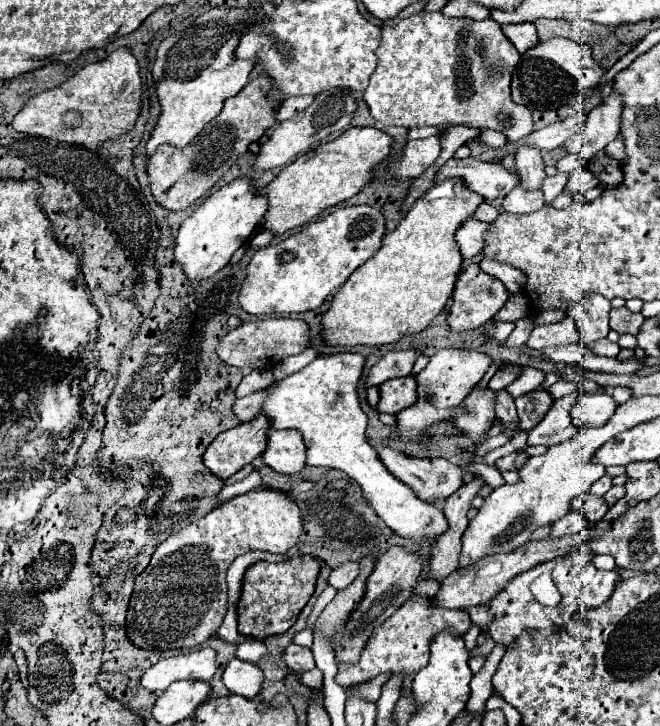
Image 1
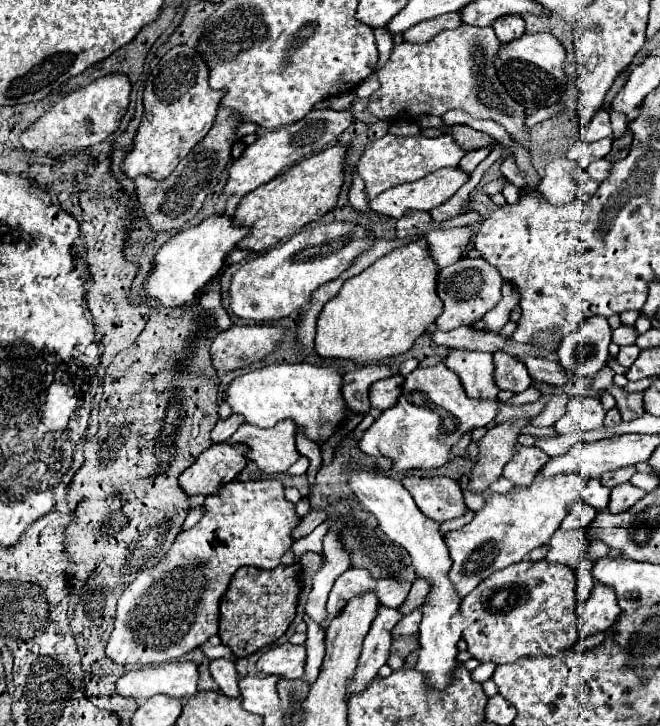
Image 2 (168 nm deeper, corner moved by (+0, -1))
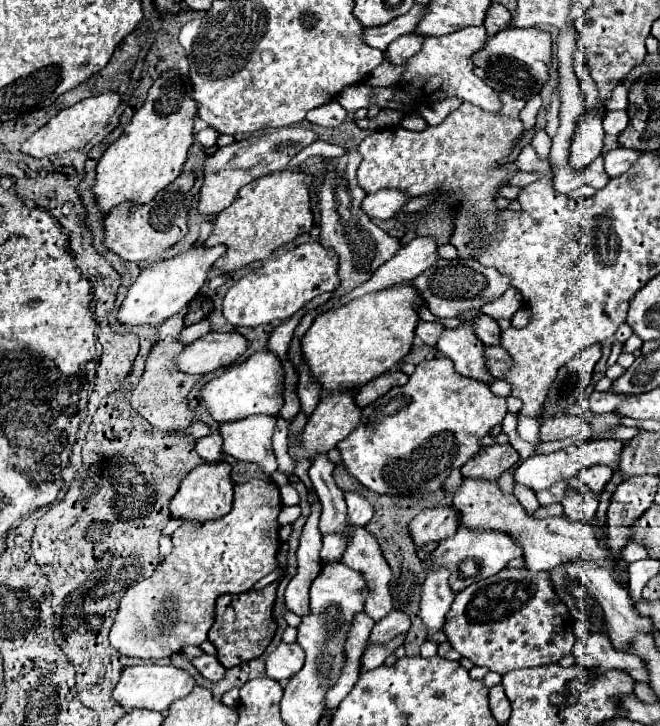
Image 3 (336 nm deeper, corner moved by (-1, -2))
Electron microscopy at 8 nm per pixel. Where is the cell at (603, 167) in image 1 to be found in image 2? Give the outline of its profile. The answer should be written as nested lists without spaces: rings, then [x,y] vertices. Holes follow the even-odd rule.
[[[626,131],[626,135],[624,137],[620,137],[620,139],[614,139],[614,145],[612,145],[612,151],[608,153],[608,157],[606,157],[606,161],[620,161],[620,159],[624,159],[626,155],[628,155],[628,151],[630,151],[630,143],[632,143],[632,133],[630,131]]]

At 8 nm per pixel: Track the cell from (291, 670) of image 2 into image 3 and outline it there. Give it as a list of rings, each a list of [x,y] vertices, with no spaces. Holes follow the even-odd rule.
[[[281,642],[265,660],[267,676],[273,680],[287,680],[303,668],[303,660],[305,652],[299,648],[299,644]]]

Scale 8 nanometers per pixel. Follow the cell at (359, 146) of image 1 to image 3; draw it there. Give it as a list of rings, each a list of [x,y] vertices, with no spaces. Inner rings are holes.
[[[283,170],[253,180],[253,184],[241,188],[231,206],[217,214],[209,238],[201,244],[205,248],[211,248],[215,244],[227,246],[225,254],[213,264],[219,274],[231,274],[247,264],[265,260],[283,244],[289,244],[299,234],[311,230],[313,214],[309,204],[309,184],[303,182],[307,176],[309,174],[299,170]]]

